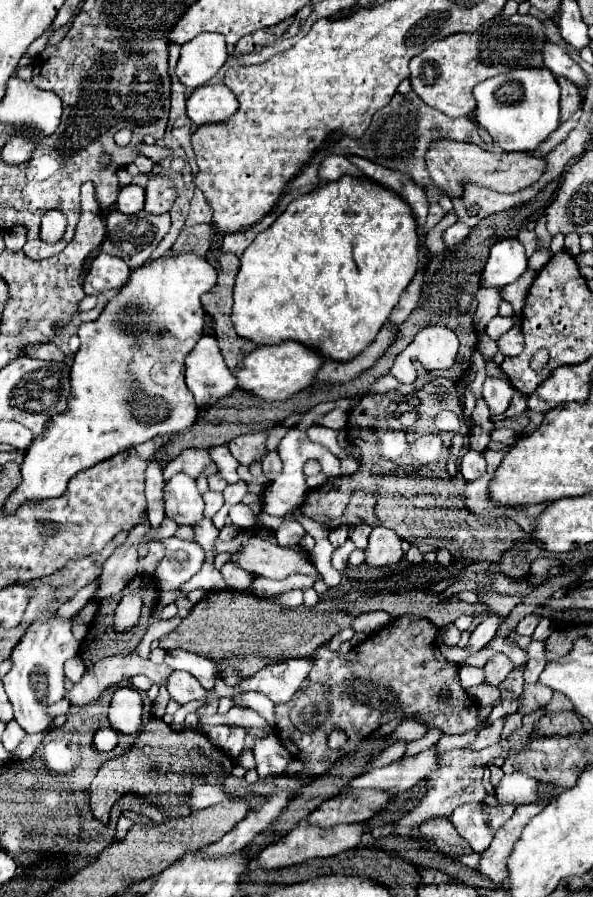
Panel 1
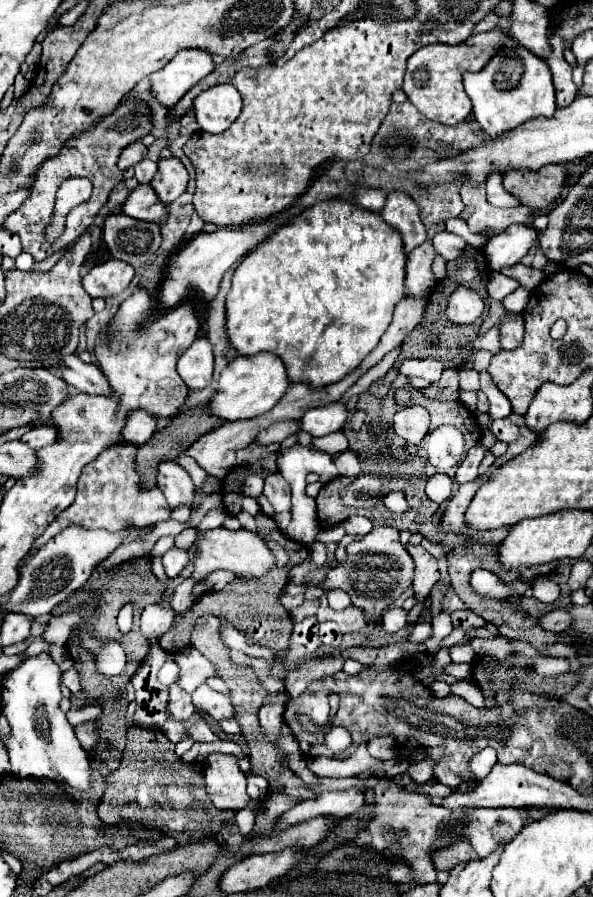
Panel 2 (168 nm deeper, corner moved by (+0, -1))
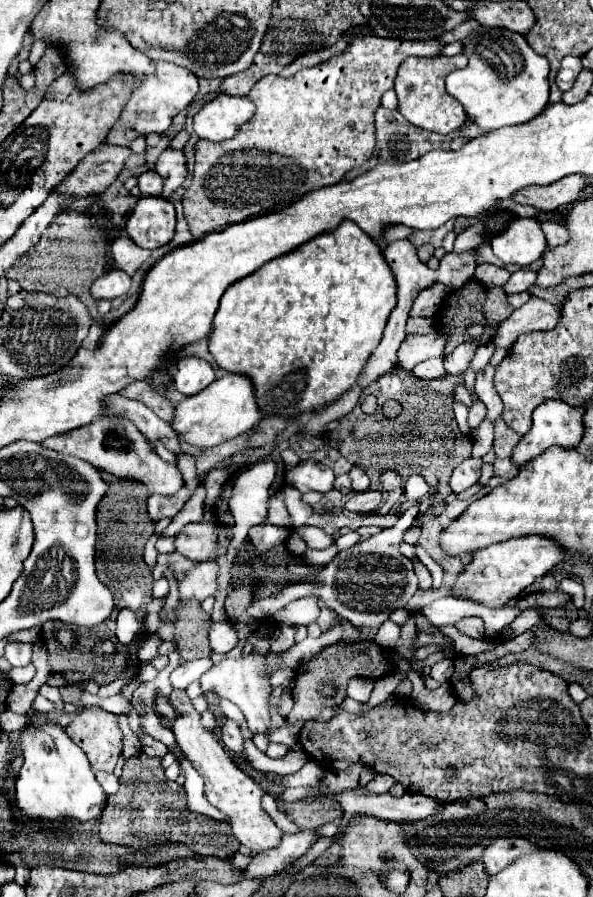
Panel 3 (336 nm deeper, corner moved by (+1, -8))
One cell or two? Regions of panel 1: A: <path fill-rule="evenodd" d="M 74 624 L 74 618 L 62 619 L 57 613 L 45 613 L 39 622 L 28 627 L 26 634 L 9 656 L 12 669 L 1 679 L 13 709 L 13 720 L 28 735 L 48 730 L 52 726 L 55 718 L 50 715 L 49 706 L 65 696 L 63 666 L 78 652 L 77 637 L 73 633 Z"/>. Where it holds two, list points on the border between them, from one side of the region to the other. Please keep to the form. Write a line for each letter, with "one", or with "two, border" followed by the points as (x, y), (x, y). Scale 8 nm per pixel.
A: one

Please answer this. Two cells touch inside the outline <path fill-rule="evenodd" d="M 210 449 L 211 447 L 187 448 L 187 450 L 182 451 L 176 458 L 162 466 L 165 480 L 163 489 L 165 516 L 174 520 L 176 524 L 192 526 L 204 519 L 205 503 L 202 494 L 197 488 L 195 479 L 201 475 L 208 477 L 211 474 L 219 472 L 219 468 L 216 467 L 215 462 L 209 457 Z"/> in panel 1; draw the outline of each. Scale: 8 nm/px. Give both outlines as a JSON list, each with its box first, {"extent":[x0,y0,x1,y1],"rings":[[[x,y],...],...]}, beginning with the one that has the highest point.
[{"extent":[163,447,219,481],"rings":[[[211,447],[187,448],[170,462],[163,465],[163,477],[165,481],[170,481],[174,474],[183,473],[196,479],[198,476],[213,475],[219,472],[219,468],[210,459]]]},{"extent":[163,473,205,526],"rings":[[[178,473],[165,481],[163,500],[165,516],[176,524],[192,526],[204,519],[205,503],[192,476]]]}]

